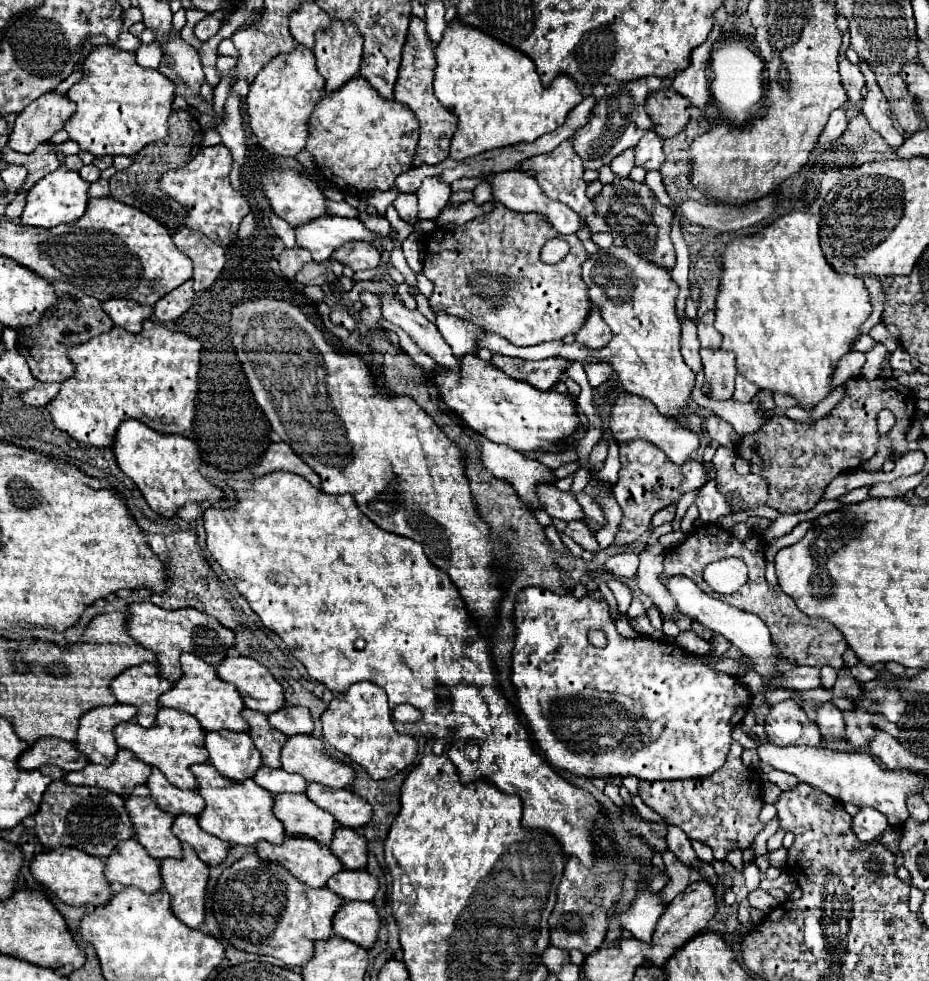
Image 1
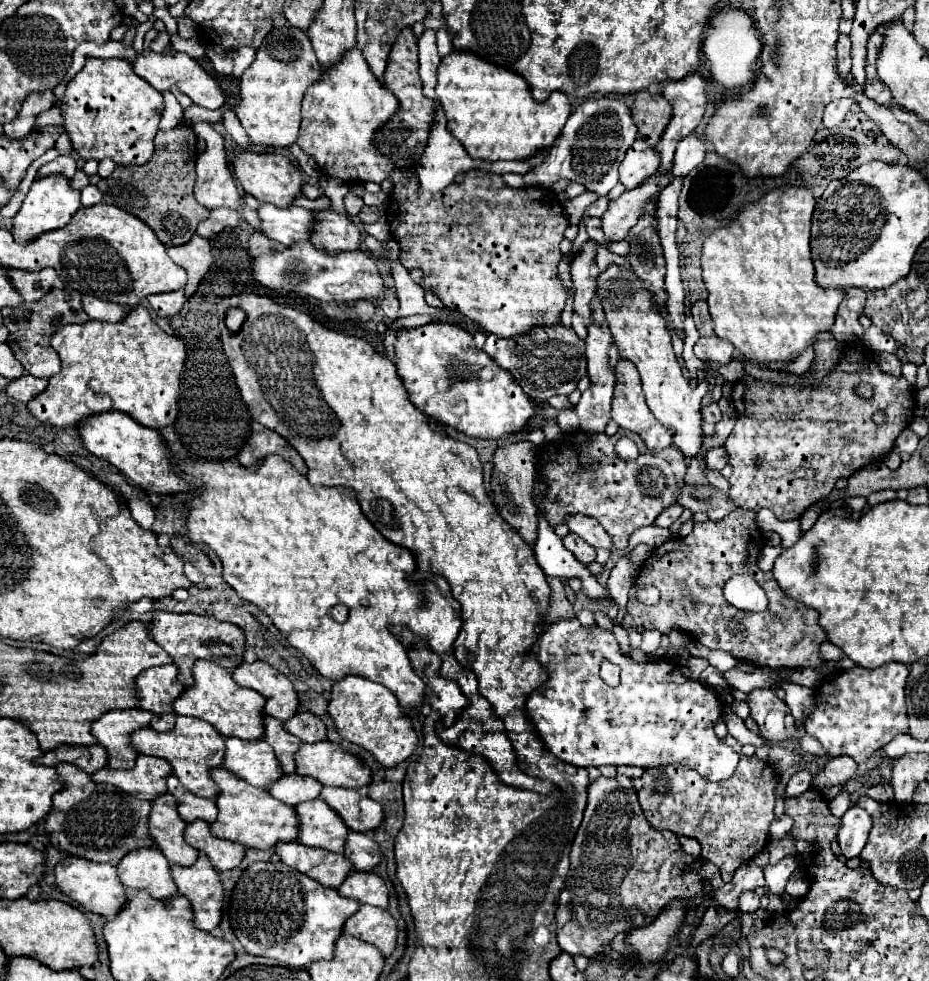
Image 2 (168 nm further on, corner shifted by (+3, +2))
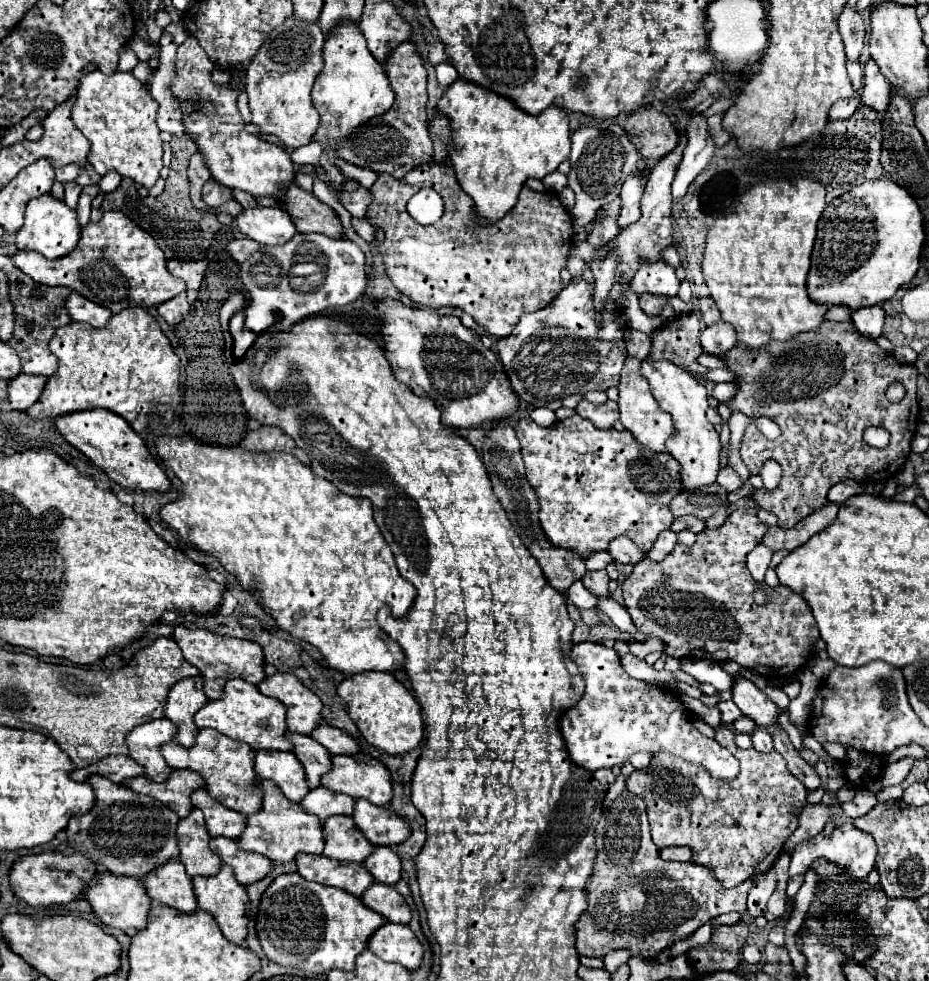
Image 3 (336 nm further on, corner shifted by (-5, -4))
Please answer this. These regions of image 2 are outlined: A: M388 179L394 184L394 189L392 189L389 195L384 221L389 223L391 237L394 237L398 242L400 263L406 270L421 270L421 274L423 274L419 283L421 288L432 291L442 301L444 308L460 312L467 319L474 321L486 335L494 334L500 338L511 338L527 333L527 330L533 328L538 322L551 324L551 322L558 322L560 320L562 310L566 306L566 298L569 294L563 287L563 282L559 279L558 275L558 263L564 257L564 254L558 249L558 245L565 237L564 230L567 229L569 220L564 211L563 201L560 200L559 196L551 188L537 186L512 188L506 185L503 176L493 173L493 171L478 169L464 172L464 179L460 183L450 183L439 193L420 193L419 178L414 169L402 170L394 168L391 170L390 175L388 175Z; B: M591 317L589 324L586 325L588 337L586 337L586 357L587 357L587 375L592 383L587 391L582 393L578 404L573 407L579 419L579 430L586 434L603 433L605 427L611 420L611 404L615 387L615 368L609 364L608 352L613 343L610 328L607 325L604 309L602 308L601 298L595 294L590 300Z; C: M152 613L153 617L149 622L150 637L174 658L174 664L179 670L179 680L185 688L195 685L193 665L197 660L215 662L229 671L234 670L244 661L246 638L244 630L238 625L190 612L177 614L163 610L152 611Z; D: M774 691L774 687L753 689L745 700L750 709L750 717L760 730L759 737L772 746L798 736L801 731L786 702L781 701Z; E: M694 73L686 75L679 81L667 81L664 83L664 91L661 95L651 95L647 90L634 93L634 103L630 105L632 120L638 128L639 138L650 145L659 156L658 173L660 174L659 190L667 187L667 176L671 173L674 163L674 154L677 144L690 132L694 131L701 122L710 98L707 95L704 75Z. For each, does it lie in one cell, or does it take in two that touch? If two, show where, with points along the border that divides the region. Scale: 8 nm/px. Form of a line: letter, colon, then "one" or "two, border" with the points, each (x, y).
A: one
B: one
C: one
D: one
E: two, border (661, 95), (669, 103), (671, 113), (661, 137), (653, 148)

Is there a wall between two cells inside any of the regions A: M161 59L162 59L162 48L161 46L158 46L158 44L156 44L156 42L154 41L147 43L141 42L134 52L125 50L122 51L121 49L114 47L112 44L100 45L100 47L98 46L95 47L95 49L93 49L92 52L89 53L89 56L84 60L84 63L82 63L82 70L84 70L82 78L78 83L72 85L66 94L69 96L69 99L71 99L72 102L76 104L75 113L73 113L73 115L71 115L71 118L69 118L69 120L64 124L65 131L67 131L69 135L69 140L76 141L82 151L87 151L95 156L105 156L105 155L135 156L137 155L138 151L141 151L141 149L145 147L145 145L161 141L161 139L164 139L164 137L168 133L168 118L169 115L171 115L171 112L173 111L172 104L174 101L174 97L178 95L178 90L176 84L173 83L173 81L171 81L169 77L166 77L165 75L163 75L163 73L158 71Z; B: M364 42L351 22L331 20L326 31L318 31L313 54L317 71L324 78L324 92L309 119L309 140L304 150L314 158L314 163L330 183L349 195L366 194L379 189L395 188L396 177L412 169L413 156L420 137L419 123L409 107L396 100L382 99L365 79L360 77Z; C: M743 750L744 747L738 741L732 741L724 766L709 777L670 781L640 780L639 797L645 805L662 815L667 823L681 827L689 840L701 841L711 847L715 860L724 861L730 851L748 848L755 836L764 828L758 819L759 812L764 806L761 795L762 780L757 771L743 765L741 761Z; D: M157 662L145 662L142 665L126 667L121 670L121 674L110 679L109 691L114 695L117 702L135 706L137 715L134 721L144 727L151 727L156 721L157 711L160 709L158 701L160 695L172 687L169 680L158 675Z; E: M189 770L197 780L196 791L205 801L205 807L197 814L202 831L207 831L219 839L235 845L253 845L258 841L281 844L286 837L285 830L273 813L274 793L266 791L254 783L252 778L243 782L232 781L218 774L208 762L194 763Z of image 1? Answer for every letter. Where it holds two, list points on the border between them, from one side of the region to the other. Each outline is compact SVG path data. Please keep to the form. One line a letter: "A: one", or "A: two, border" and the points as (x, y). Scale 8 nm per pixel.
A: two, border (134, 52), (135, 59), (140, 64), (157, 69)
B: two, border (359, 76), (348, 81), (334, 93), (323, 94)
C: one
D: one
E: one

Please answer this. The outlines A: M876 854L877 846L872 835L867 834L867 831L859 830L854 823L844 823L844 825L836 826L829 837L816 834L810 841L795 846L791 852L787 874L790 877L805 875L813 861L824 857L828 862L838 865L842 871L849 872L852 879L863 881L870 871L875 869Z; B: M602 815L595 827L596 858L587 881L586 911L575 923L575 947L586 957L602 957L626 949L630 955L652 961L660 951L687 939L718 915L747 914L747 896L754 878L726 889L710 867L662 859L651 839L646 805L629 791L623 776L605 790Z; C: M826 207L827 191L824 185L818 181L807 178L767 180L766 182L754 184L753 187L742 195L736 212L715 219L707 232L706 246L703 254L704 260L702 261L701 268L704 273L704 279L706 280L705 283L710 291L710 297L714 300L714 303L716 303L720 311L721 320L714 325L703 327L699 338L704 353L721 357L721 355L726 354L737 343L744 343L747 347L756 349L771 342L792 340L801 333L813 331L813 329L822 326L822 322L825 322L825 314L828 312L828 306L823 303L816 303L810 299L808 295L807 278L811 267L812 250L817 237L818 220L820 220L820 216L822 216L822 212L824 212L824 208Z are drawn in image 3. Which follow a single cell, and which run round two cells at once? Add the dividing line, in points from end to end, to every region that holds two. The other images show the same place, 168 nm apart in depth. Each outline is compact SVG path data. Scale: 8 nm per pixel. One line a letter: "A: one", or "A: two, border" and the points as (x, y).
A: one
B: one
C: two, border (721, 320), (727, 322), (735, 330), (737, 342)

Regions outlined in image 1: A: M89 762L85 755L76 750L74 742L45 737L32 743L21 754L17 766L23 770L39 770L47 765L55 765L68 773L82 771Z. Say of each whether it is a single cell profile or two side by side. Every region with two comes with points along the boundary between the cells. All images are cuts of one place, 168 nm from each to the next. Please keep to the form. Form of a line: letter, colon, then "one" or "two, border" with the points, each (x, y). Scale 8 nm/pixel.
A: one

